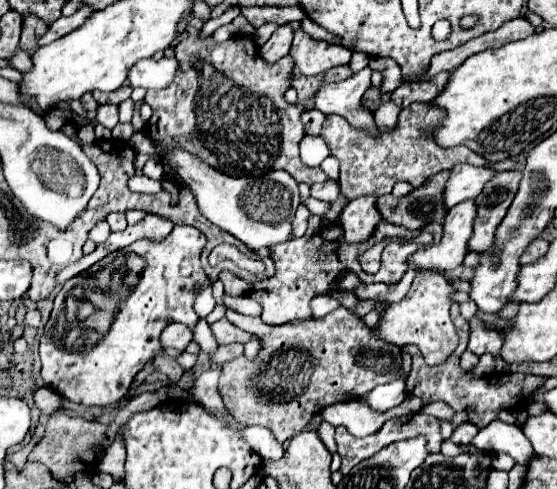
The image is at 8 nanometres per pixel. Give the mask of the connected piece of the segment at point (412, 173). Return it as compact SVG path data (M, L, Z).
M416 102L414 106L408 106L400 112L398 128L390 134L380 132L378 138L372 138L364 130L356 130L348 126L348 122L336 114L326 116L324 126L322 126L322 138L330 146L332 156L340 160L340 190L346 198L356 198L356 196L368 196L374 192L390 192L392 186L400 180L410 182L414 188L422 186L432 174L438 174L442 170L450 170L456 164L474 164L474 166L488 166L494 168L496 172L514 170L517 166L513 158L498 163L488 162L484 164L484 158L474 154L468 148L440 148L430 132L428 126L436 124L444 118L444 112L440 108L430 108L428 104Z

